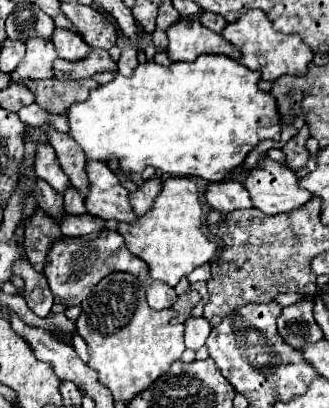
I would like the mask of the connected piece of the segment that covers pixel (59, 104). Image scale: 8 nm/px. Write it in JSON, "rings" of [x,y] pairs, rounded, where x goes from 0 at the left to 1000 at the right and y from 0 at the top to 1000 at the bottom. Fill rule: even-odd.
{"rings":[[[140,191],[140,196],[79,196],[85,211],[109,230],[109,255],[140,270],[164,270],[170,279],[201,279],[219,250],[249,250],[267,240],[274,216],[298,211],[280,191],[267,196],[182,196],[182,191]]]}

